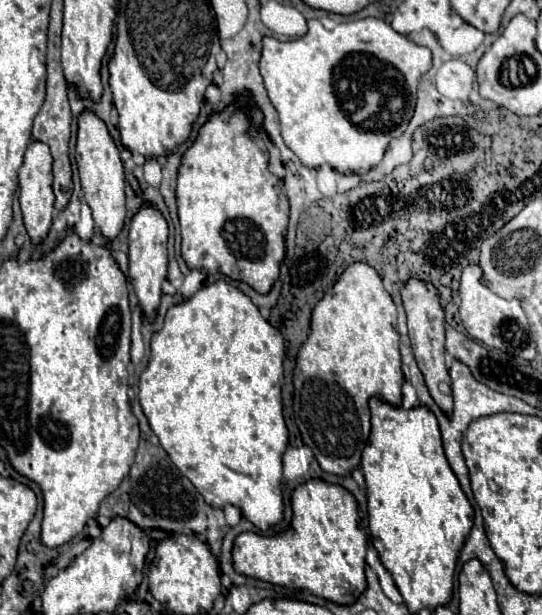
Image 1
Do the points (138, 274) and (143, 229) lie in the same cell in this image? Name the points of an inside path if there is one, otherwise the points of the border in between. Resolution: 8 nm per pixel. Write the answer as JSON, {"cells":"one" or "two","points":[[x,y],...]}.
{"cells":"one","points":[[143,260]]}

